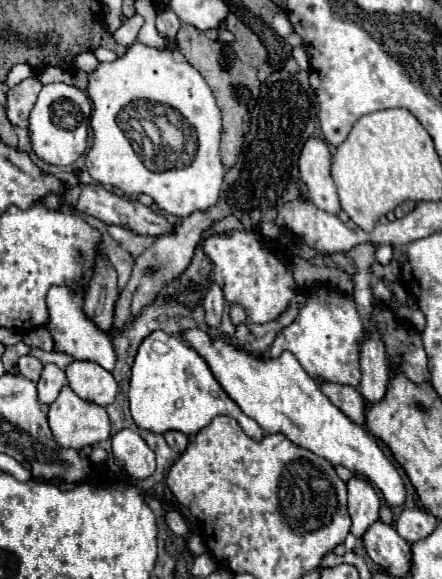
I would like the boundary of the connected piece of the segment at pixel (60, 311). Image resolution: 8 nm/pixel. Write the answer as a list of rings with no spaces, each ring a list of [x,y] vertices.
[[[52,287],[48,291],[46,303],[48,303],[48,311],[50,311],[48,331],[54,337],[56,351],[68,353],[68,355],[72,355],[74,359],[80,359],[80,361],[94,361],[100,367],[104,367],[106,371],[112,371],[114,363],[116,363],[112,339],[110,339],[108,333],[96,329],[96,325],[92,325],[92,321],[88,321],[88,317],[84,317],[84,313],[82,313],[84,295],[72,293],[70,287]]]

